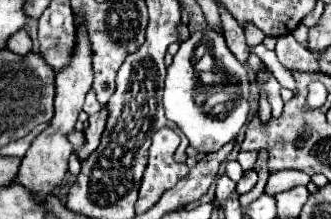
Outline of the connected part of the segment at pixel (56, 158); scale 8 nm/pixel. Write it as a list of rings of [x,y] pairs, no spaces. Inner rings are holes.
[[[77,26],[77,52],[73,54],[69,68],[65,68],[65,72],[59,72],[55,78],[55,88],[57,88],[57,92],[55,92],[55,116],[53,116],[49,128],[43,130],[33,140],[31,148],[27,150],[27,154],[19,166],[19,184],[29,188],[31,192],[35,192],[37,196],[47,196],[49,192],[53,192],[55,186],[59,186],[67,174],[67,160],[73,152],[73,146],[67,140],[67,136],[75,130],[77,114],[81,112],[81,106],[83,106],[85,94],[91,88],[91,82],[93,82],[91,48],[89,48],[89,40],[85,36],[85,28]]]

